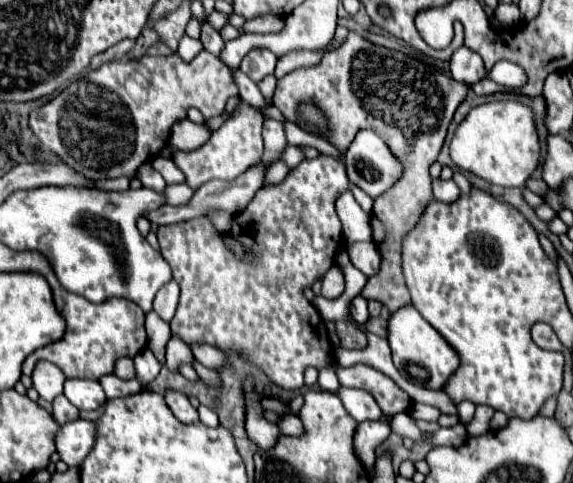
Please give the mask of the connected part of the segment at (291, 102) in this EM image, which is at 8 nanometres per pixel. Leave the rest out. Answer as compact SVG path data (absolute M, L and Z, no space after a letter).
M354 31L348 33L348 37L344 39L344 43L336 49L328 49L322 55L322 61L318 65L312 67L300 67L296 71L290 71L288 75L284 75L282 79L278 79L276 91L274 91L274 105L284 113L284 117L292 123L298 123L296 117L296 105L304 99L316 99L318 107L328 115L330 119L330 137L332 145L344 153L348 149L348 145L352 143L354 135L360 129L370 129L376 135L380 135L384 139L384 143L388 143L390 151L396 155L396 159L402 165L402 177L380 197L374 199L374 207L372 207L372 239L378 247L378 253L382 257L380 263L380 271L376 275L368 277L366 287L362 289L362 295L366 299L376 299L382 305L386 305L390 309L390 313L394 313L396 309L404 307L410 303L410 293L406 289L404 277L402 277L402 261L400 261L400 243L402 237L416 225L422 209L426 207L426 201L430 201L432 195L432 185L430 185L430 173L428 167L438 159L438 153L442 149L442 143L446 139L446 131L448 125L454 117L456 107L464 101L466 97L466 85L454 81L452 77L436 71L434 67L412 59L400 51L392 51L374 43L368 43L368 39L356 35Z

